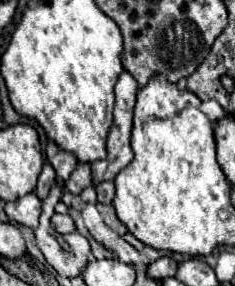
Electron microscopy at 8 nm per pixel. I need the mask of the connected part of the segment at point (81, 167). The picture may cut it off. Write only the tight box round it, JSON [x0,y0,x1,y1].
[66,162,94,194]

